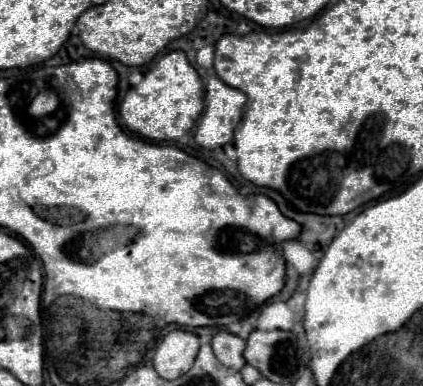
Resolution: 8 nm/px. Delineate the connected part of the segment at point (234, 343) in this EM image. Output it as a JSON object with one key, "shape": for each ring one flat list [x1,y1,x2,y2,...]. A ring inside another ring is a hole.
{"shape":[[220,330,212,336,210,346,214,350,214,356,218,358,218,362,222,362,224,366,230,366,234,370,240,370,246,362,242,358,242,350,244,350,244,340,232,332]]}

